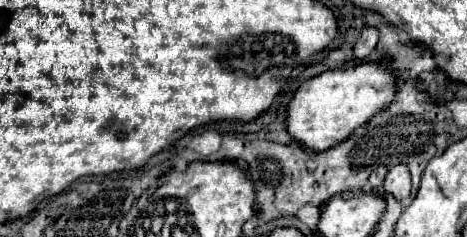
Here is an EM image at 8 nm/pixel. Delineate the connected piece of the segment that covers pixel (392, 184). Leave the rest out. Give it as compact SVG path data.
M405 164L391 166L385 176L385 192L395 198L407 198L411 192L411 174Z

